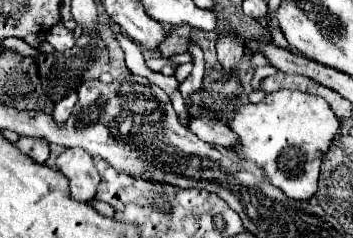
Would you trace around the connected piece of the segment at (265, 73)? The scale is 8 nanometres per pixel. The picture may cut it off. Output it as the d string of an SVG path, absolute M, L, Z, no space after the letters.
M263 66L263 67L258 67L255 69L254 77L251 83L251 86L253 89L260 90L261 89L261 84L260 82L267 78L268 76L275 74L277 69L273 66Z

